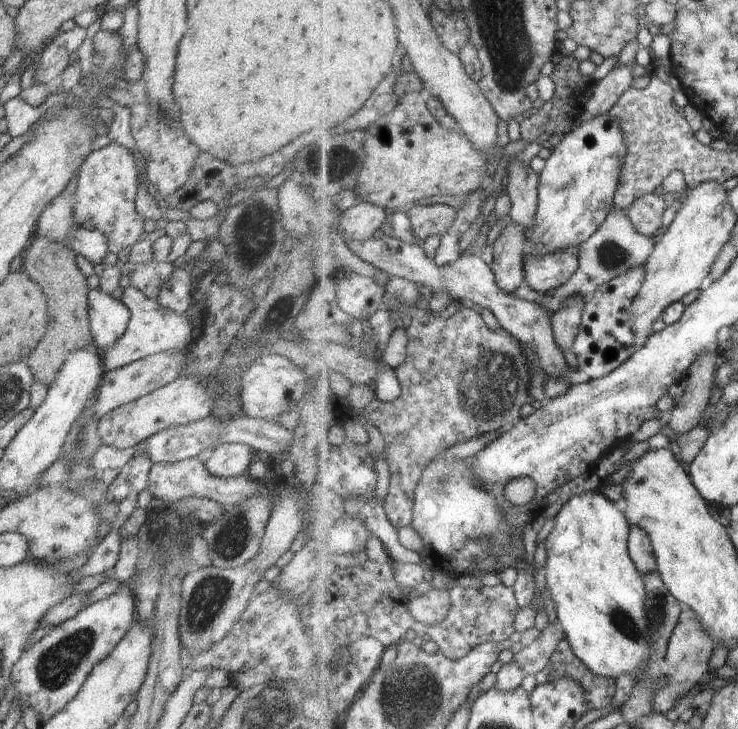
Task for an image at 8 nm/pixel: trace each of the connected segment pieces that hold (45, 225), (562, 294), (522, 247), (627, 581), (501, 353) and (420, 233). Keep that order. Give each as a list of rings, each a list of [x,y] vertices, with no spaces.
[[[60,194],[40,214],[36,222],[35,237],[56,240],[75,253],[82,254],[94,264],[102,264],[108,256],[106,238],[94,229],[76,226],[73,219],[73,199]]]
[[[614,208],[612,214],[608,216],[607,222],[600,227],[600,230],[587,243],[580,246],[577,254],[580,259],[578,272],[562,288],[558,288],[558,290],[550,292],[550,294],[544,294],[544,297],[542,296],[537,300],[538,304],[548,308],[552,312],[552,318],[554,318],[556,312],[562,310],[564,304],[574,300],[574,298],[580,298],[586,303],[600,286],[612,282],[614,278],[618,278],[618,276],[622,276],[622,274],[626,274],[626,272],[630,272],[634,268],[646,266],[656,248],[659,237],[653,238],[644,235],[632,222],[629,212]]]
[[[509,221],[494,244],[495,260],[491,267],[502,290],[514,294],[527,282],[526,244],[529,235],[526,226]]]
[[[599,489],[572,496],[557,516],[556,530],[545,542],[548,556],[546,585],[553,595],[556,621],[588,669],[616,680],[624,674],[642,676],[652,666],[652,660],[656,660],[656,644],[660,644],[662,634],[656,630],[656,624],[652,624],[647,581],[631,556],[631,522]]]
[[[460,306],[450,318],[440,318],[425,309],[409,310],[413,321],[409,334],[409,356],[406,364],[397,368],[402,384],[402,396],[396,402],[375,399],[365,411],[365,418],[379,429],[387,443],[387,462],[392,474],[392,486],[385,507],[392,524],[402,528],[415,522],[417,488],[432,462],[440,458],[452,444],[468,442],[483,434],[505,435],[522,416],[522,408],[533,400],[531,383],[534,368],[524,345],[509,332],[492,328],[484,316],[470,307]]]
[[[444,203],[416,204],[406,211],[411,218],[418,240],[424,243],[428,236],[439,234],[443,237],[456,224],[459,212],[456,207]]]

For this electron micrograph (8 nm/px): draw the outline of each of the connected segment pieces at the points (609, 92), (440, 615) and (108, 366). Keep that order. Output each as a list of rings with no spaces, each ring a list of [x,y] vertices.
[[[618,66],[612,69],[612,72],[597,84],[592,100],[588,102],[584,114],[572,124],[570,132],[574,132],[584,122],[610,113],[618,101],[634,86],[634,82],[636,82],[634,66]]]
[[[433,588],[423,596],[410,598],[408,608],[419,623],[438,626],[450,618],[452,602],[452,589]]]
[[[126,284],[120,302],[128,308],[130,320],[128,320],[128,326],[122,332],[120,338],[116,340],[116,344],[112,344],[112,348],[104,348],[104,351],[100,352],[104,372],[122,368],[134,361],[146,358],[146,356],[166,350],[184,351],[191,344],[194,328],[185,313],[180,314],[168,310],[168,308],[160,306],[156,300],[150,300],[150,298],[144,296],[144,293],[140,290]]]

